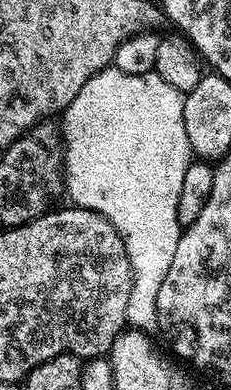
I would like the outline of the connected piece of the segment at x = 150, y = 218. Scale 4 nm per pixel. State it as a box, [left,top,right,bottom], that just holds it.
[63,68,191,298]

